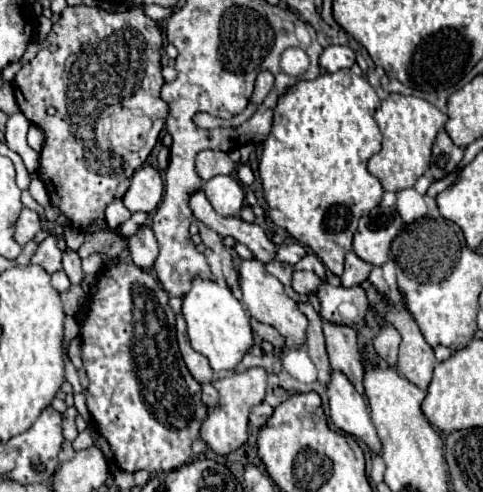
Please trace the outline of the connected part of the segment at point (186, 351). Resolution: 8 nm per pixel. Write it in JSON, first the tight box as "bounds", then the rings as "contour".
{"bounds":[177,313,213,383],"contour":[[[181,313],[177,315],[177,341],[179,341],[179,349],[181,349],[181,355],[183,355],[183,361],[189,369],[189,373],[199,383],[211,383],[213,381],[213,371],[209,367],[209,361],[205,359],[205,355],[193,351],[193,347],[189,345],[187,327],[185,327],[185,319],[183,319]]]}

